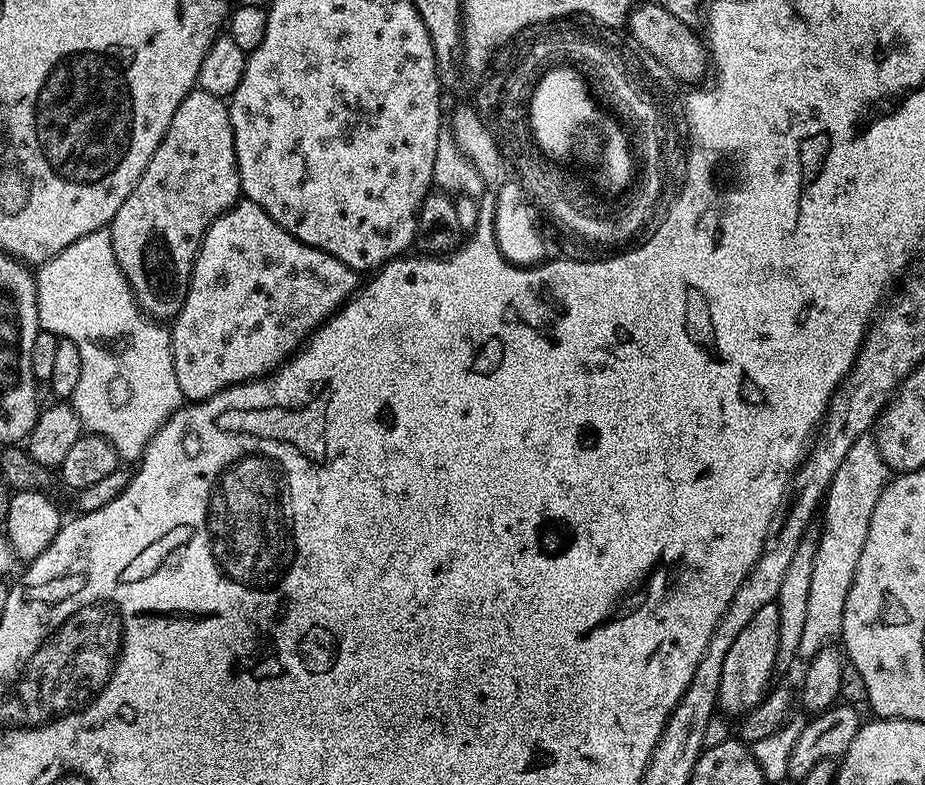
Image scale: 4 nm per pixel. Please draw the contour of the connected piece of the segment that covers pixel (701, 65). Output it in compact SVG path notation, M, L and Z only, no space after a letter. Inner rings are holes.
M658 2L652 4L637 3L628 14L626 29L636 39L641 53L653 56L670 72L676 82L681 85L696 86L709 75L710 57L703 39L695 36L693 25L678 22L670 10L666 10ZM704 76L704 78L703 78ZM701 79L701 80L700 80ZM700 80L700 81L699 81Z

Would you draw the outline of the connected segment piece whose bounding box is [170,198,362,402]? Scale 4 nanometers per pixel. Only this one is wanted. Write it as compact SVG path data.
M243 198L237 200L233 208L227 208L206 230L192 267L186 302L179 314L176 315L176 319L170 324L174 374L178 374L178 386L182 390L185 401L209 400L214 394L227 388L233 388L236 384L246 384L249 380L258 380L261 376L275 372L285 360L295 356L300 351L305 341L321 324L331 320L335 312L347 300L356 295L361 284L361 277L350 266L346 266L346 262L338 262L338 258L334 258L314 246L306 246L306 242L302 242L286 230L282 230L282 226L278 226L278 222L274 222L274 218L270 218L270 214L266 214L266 210L262 210L262 206Z

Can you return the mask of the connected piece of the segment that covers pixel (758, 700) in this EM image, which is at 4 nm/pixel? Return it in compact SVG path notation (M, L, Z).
M767 604L746 622L742 634L734 638L734 646L726 653L726 662L722 662L722 682L720 683L719 711L728 716L747 717L755 708L764 703L773 683L772 675L778 671L778 610Z

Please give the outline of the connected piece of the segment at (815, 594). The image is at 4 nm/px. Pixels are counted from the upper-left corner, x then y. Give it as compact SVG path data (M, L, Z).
M865 434L850 446L850 451L838 466L838 474L834 474L834 482L830 482L828 495L824 497L822 516L824 524L820 528L820 545L814 558L814 574L810 578L810 603L806 610L806 627L802 630L800 656L811 658L817 656L823 648L833 643L842 630L842 618L846 610L846 594L850 594L850 586L854 582L854 574L858 570L858 558L862 558L862 546L866 546L866 536L870 534L870 520L874 518L874 508L878 506L878 498L890 479L890 470L882 458L876 445L876 437Z

